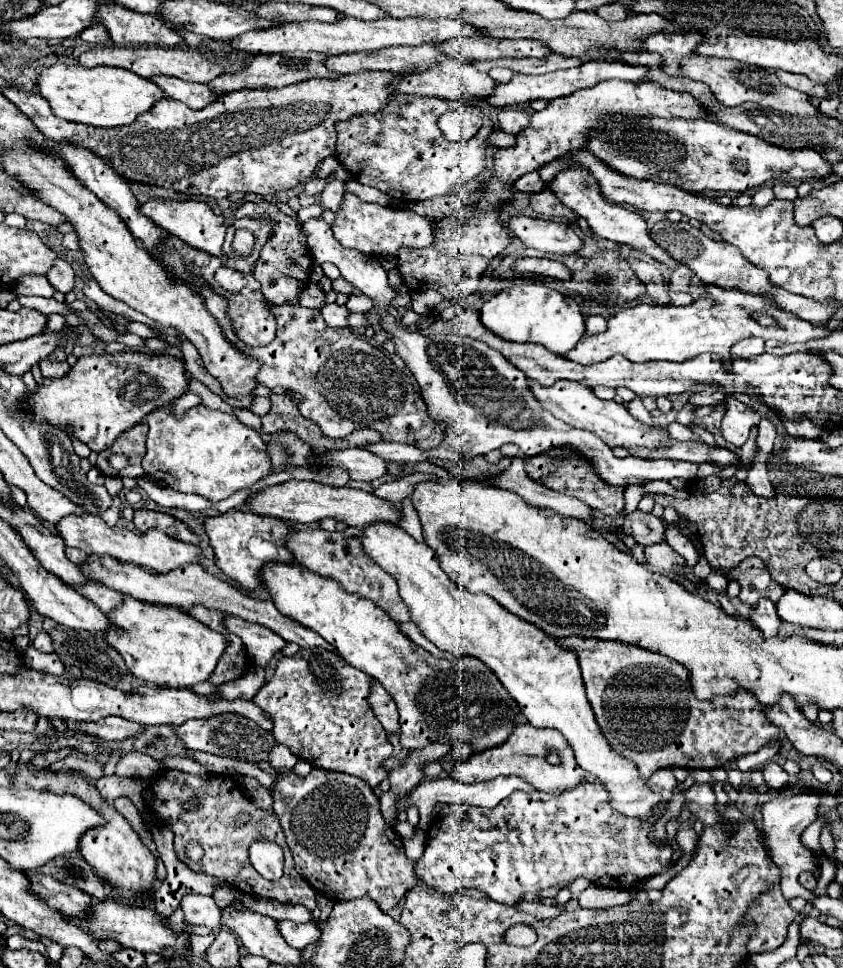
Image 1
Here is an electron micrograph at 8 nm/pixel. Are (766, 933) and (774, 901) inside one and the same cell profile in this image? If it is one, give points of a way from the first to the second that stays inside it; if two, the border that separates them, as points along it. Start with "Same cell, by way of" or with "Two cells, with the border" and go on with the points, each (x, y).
Same cell, by way of (771, 918)

